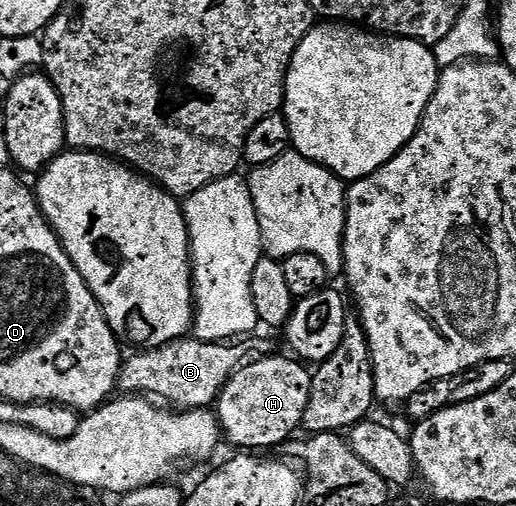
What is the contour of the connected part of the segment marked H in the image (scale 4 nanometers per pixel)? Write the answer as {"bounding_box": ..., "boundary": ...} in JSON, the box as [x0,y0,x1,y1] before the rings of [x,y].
{"bounding_box":[217,356,312,452],"boundary":[[[259,356],[256,362],[248,361],[236,370],[234,376],[225,384],[217,399],[217,417],[222,437],[227,438],[235,448],[246,448],[251,452],[259,452],[262,446],[279,446],[292,437],[291,434],[303,425],[305,408],[309,404],[312,371],[302,361],[294,357],[275,358],[276,356]]]}

